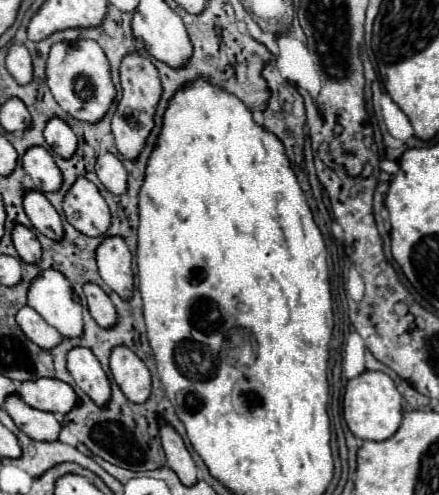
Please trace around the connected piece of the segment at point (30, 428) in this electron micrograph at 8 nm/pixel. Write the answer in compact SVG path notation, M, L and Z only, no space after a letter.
M17 394L9 396L5 406L7 414L15 420L17 428L21 428L29 438L37 442L53 442L59 438L61 422L51 412L41 412L31 406L27 406Z

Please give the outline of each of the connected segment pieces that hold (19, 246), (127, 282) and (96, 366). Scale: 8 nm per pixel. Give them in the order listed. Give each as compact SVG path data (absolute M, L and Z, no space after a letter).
M15 224L13 244L15 244L15 250L23 262L27 262L27 264L41 262L41 244L39 244L39 240L31 228Z
M107 238L97 248L97 266L103 282L121 296L121 300L131 300L133 296L133 270L131 252L121 238Z
M73 348L67 356L67 368L75 384L97 404L105 406L111 398L111 384L95 354L89 348Z

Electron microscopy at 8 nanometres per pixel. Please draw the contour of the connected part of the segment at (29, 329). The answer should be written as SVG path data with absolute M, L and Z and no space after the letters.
M23 306L17 312L17 324L23 330L23 334L43 350L51 350L63 340L63 336L57 330L53 330L53 326L49 326L31 306Z

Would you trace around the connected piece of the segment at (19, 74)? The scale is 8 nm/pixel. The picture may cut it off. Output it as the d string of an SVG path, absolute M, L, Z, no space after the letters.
M13 44L7 54L7 70L19 84L29 84L33 80L33 62L25 46Z

